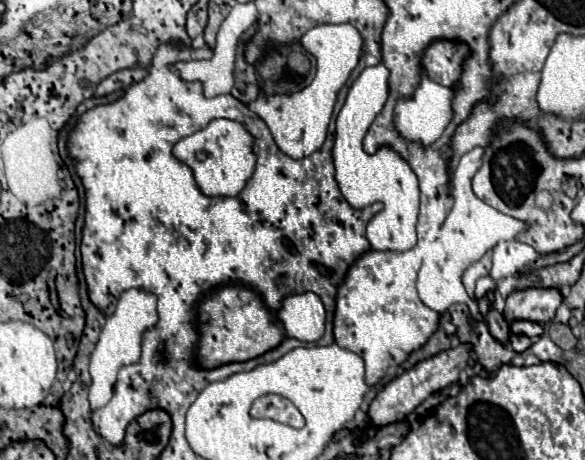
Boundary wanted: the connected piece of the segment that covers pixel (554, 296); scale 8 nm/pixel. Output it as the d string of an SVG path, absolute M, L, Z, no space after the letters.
M524 288L514 290L506 298L504 318L512 320L532 320L538 324L550 322L554 318L556 308L562 302L562 294L558 288Z

